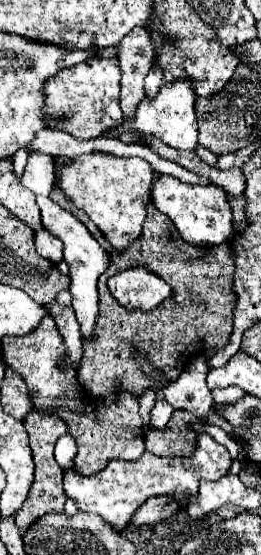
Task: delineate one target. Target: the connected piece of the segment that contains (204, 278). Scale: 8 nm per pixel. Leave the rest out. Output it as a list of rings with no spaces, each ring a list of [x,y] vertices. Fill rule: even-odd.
[[[59,183],[53,185],[53,191],[49,195],[55,203],[71,211],[77,219],[81,219],[91,235],[99,241],[99,245],[109,253],[111,261],[107,271],[99,277],[99,319],[95,329],[95,341],[89,343],[89,349],[83,349],[83,359],[79,365],[79,383],[91,397],[103,397],[103,395],[115,395],[119,391],[127,393],[139,393],[155,379],[147,377],[141,361],[147,361],[151,367],[163,373],[169,381],[175,381],[179,373],[191,363],[191,359],[209,349],[223,349],[229,343],[231,331],[233,331],[233,309],[237,303],[237,295],[233,291],[233,275],[235,275],[235,253],[231,251],[229,243],[207,247],[195,247],[189,245],[177,231],[175,223],[171,223],[169,215],[163,215],[153,201],[149,201],[147,207],[147,219],[143,223],[141,237],[127,247],[127,251],[111,251],[111,243],[103,239],[103,233],[99,227],[87,219],[65,195]],[[129,267],[147,267],[165,283],[171,285],[173,297],[165,299],[159,307],[155,307],[149,313],[135,313],[123,309],[109,293],[107,279],[123,269]]]

